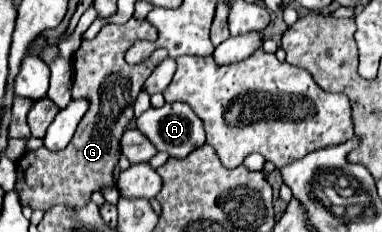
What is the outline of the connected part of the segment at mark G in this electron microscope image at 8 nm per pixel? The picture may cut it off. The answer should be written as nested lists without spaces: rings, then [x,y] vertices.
[[[130,18],[126,24],[106,24],[98,32],[94,40],[82,40],[80,48],[72,56],[74,64],[74,88],[72,96],[88,96],[88,114],[80,120],[74,138],[60,152],[50,152],[46,148],[38,148],[18,160],[18,182],[16,190],[20,192],[20,202],[30,208],[48,210],[54,204],[86,204],[92,192],[100,190],[102,184],[114,184],[112,170],[118,164],[120,152],[118,144],[122,132],[132,122],[134,100],[140,94],[146,78],[154,72],[154,68],[168,56],[164,48],[154,50],[154,54],[136,66],[126,64],[124,52],[136,40],[156,40],[158,32],[148,20]]]

